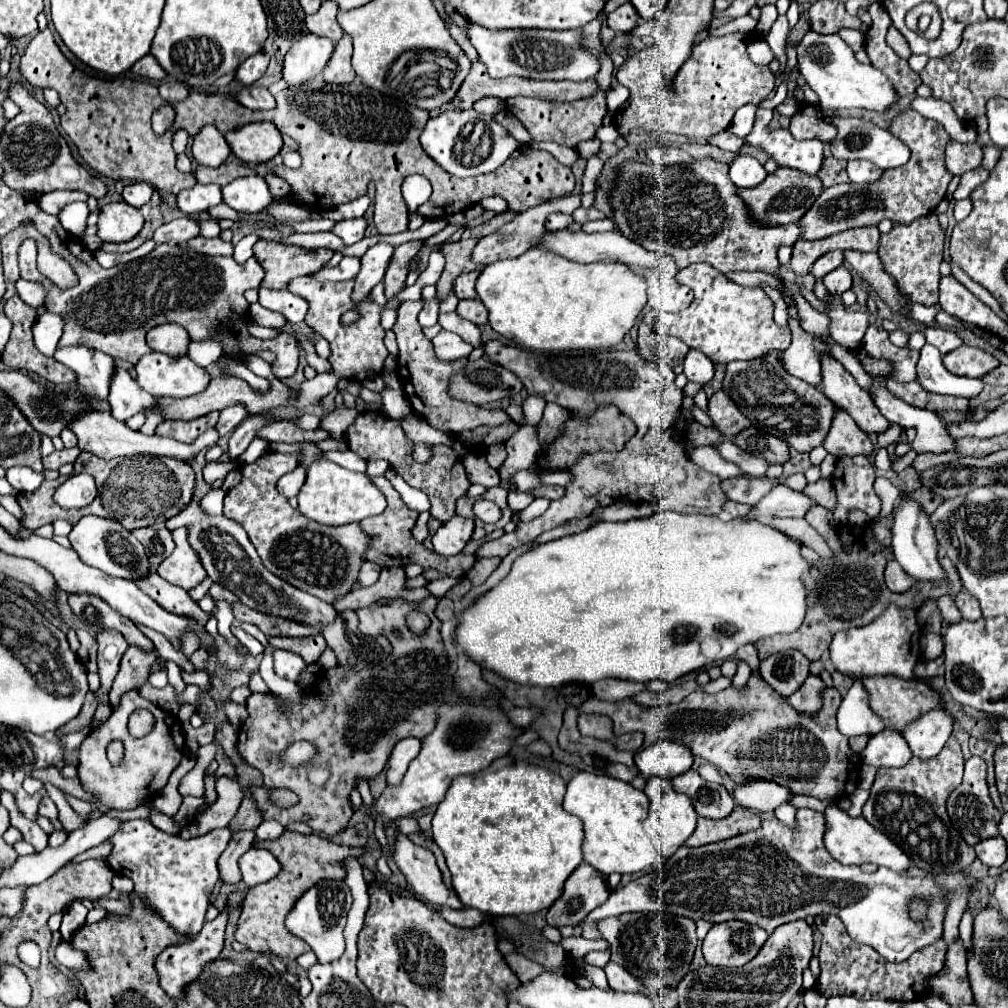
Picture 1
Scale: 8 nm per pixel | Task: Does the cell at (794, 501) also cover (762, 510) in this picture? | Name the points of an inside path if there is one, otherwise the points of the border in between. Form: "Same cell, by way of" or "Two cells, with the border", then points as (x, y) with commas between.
Same cell, by way of (778, 506)

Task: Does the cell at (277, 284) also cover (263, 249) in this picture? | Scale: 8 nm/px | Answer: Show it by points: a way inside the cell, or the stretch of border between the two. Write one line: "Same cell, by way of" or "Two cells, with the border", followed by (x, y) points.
Same cell, by way of (275, 268)

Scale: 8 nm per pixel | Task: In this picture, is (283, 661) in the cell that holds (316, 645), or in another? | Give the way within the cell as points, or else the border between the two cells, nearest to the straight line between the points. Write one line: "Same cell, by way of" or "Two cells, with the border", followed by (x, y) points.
Two cells, with the border (276, 649), (282, 649), (288, 652), (294, 652), (294, 654), (299, 654), (304, 659), (304, 662), (307, 665)

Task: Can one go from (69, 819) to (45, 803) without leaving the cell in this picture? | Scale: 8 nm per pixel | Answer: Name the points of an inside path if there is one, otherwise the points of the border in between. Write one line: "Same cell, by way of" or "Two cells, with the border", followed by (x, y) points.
Two cells, with the border (47, 797), (50, 797), (54, 801), (54, 804), (56, 804), (56, 808), (58, 809), (58, 820), (60, 821), (60, 824), (63, 826), (63, 830)

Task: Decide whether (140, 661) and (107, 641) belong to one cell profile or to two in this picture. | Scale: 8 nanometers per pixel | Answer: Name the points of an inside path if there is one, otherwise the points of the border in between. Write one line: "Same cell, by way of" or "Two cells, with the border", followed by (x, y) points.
Two cells, with the border (109, 703), (109, 691), (119, 672), (119, 665), (124, 652), (129, 647)

